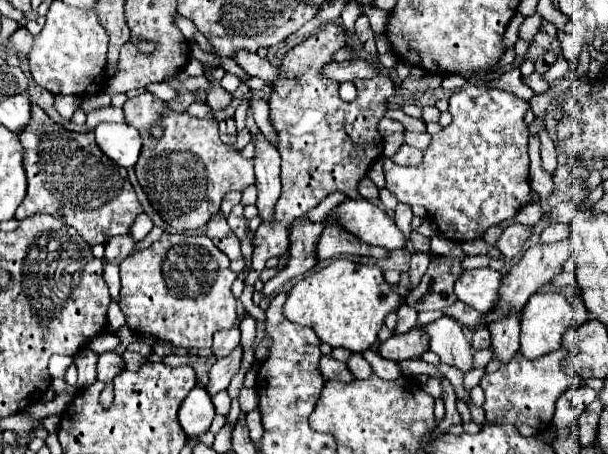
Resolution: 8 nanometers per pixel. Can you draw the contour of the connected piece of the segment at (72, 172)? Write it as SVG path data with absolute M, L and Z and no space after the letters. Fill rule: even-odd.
M34 105L34 129L26 129L26 133L18 133L24 147L24 165L28 175L28 193L22 205L16 211L16 219L22 221L36 213L48 213L66 225L74 227L88 245L106 243L114 235L130 233L130 227L138 213L142 213L142 205L134 193L134 187L128 181L126 169L118 167L112 159L108 159L96 145L94 133L70 133L56 125L38 105Z

